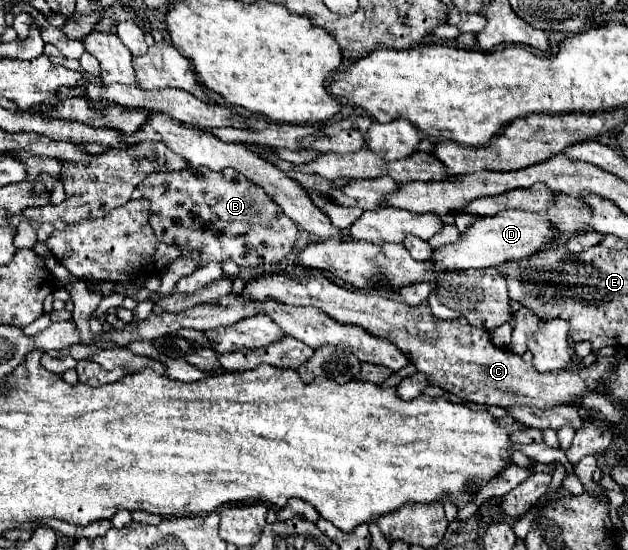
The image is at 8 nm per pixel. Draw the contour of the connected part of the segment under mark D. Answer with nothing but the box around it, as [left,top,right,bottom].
[430,211,556,271]

